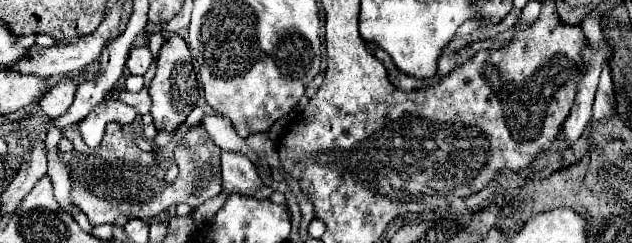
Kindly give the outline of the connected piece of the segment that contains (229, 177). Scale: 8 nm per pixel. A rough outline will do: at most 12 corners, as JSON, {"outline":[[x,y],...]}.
{"outline":[[221,153],[221,187],[255,195],[263,187],[243,153]]}

